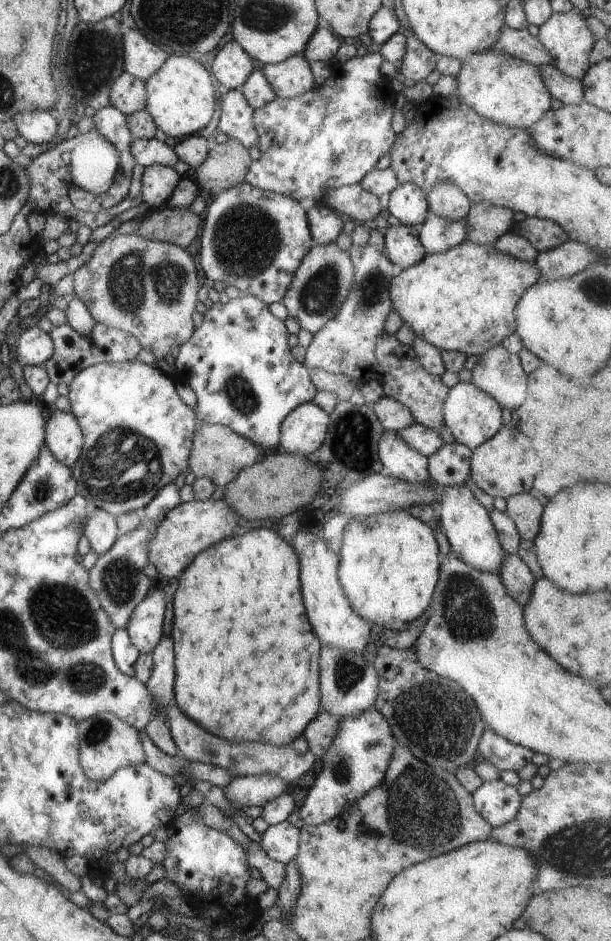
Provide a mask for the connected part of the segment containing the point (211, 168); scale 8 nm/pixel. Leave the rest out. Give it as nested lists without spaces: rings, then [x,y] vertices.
[[[229,138],[224,143],[214,143],[206,160],[196,169],[196,178],[206,195],[217,195],[245,182],[252,158],[239,141]]]

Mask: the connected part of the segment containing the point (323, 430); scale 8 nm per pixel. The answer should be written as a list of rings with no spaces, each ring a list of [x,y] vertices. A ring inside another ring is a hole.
[[[314,402],[301,404],[281,424],[280,448],[292,454],[312,454],[326,438],[329,414]]]

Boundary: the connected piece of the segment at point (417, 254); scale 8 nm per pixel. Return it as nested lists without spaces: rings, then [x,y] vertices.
[[[399,224],[388,226],[384,253],[396,266],[406,270],[418,264],[427,252],[418,238],[418,228]]]

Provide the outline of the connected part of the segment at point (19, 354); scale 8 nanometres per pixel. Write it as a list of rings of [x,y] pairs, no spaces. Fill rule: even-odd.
[[[38,325],[28,327],[15,340],[15,356],[21,365],[41,365],[54,354],[54,341]]]

